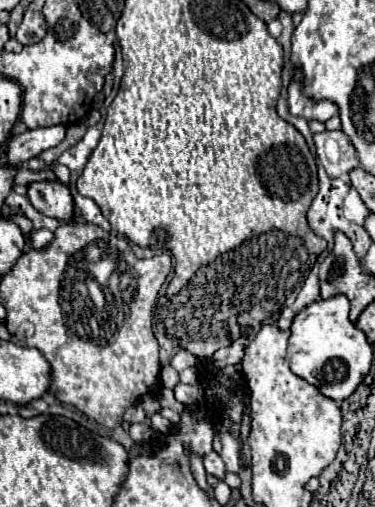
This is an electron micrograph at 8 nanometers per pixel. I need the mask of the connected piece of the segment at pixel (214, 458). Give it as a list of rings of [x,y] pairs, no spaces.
[[[213,451],[213,453],[209,453],[209,455],[205,455],[203,465],[205,465],[207,475],[217,477],[219,481],[221,481],[221,479],[225,479],[225,465],[223,465],[223,459],[221,459],[215,451]]]

